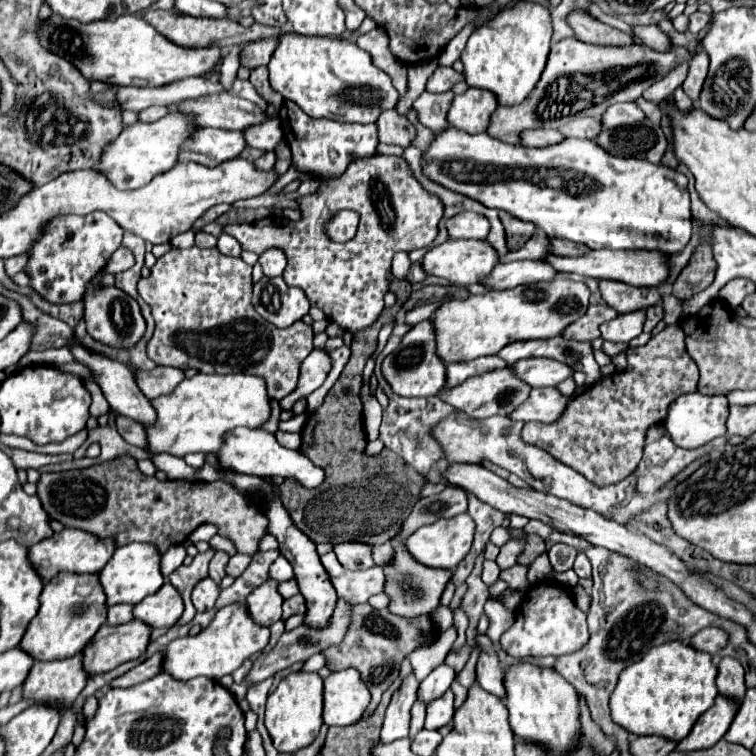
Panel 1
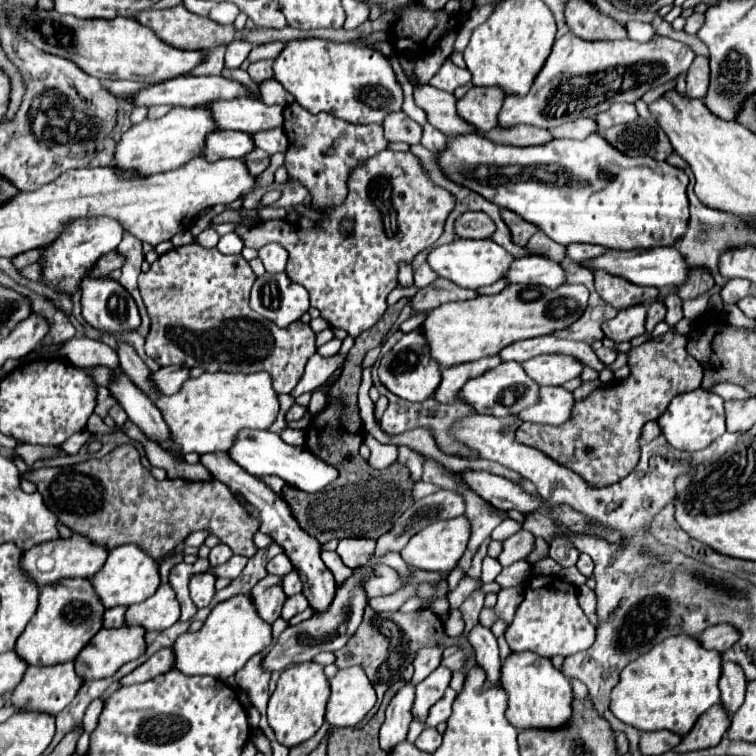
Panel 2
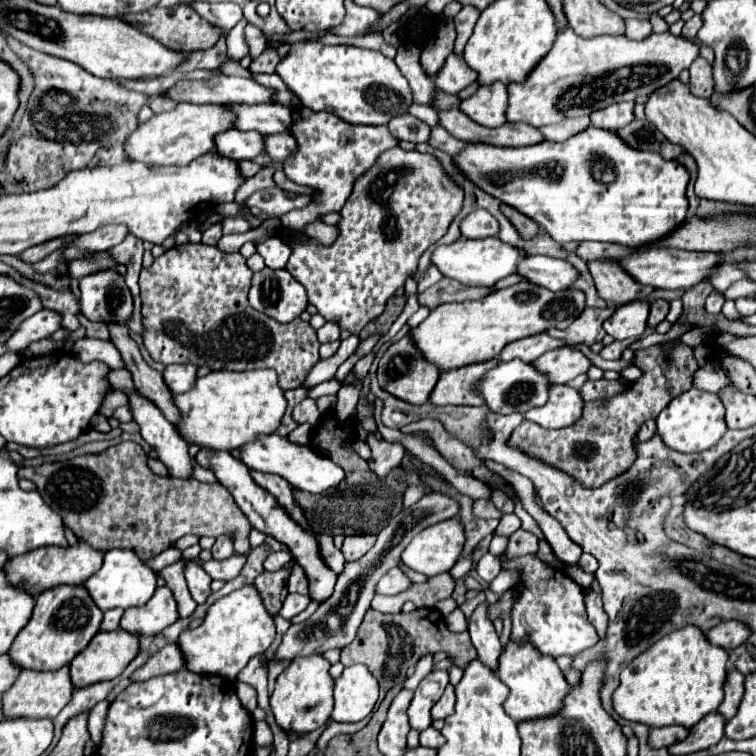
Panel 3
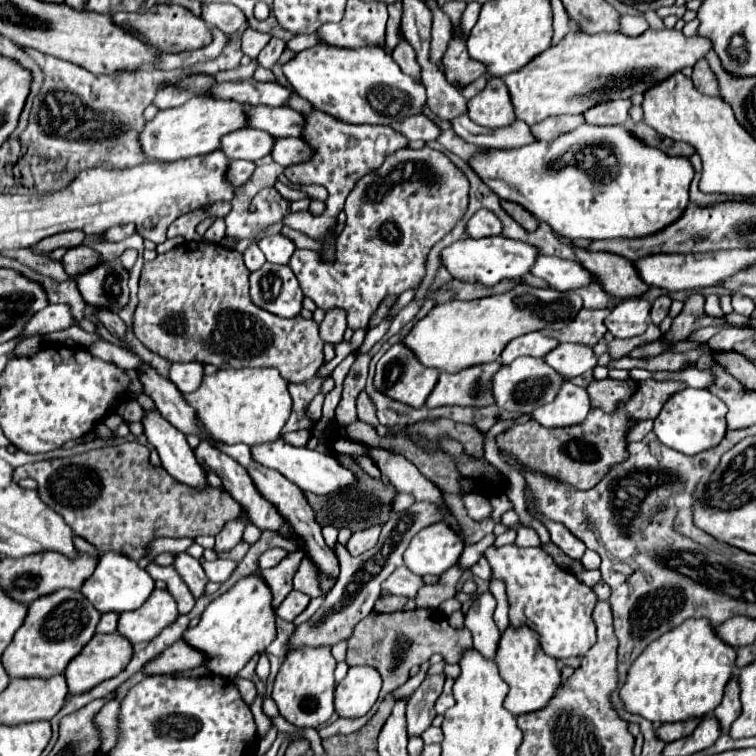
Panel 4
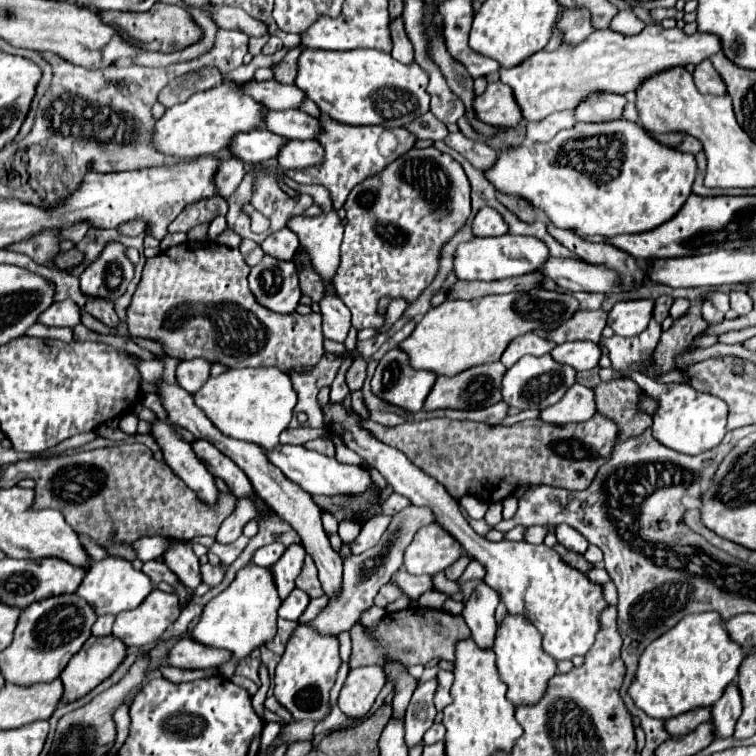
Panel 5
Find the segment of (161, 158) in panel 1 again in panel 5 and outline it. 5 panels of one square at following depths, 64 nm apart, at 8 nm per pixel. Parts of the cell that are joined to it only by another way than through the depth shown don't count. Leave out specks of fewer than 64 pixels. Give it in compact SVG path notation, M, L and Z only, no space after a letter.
M222 82L220 86L194 94L184 104L168 108L154 124L152 142L158 152L176 158L198 158L206 154L218 154L226 148L226 142L230 142L234 134L258 128L258 114L262 114L262 110L266 110L262 104L242 94L240 84Z

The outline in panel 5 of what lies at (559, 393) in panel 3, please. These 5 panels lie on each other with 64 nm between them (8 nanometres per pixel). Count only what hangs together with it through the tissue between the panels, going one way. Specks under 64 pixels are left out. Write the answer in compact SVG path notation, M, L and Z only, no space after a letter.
M572 384L556 404L540 412L540 420L550 424L570 424L570 422L586 422L594 414L596 414L594 392L582 384Z

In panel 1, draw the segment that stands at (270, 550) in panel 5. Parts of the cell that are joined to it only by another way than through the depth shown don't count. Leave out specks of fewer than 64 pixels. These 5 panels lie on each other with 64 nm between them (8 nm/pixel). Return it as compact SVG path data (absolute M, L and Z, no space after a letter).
M278 556L276 562L270 566L270 578L274 578L276 582L284 582L284 580L292 580L294 578L292 566L284 556Z

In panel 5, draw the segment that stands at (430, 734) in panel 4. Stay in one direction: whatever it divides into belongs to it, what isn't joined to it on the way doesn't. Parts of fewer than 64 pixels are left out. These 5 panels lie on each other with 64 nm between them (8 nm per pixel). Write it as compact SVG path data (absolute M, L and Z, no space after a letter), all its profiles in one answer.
M434 724L426 734L424 734L424 742L426 744L436 744L444 740L444 726L442 724Z

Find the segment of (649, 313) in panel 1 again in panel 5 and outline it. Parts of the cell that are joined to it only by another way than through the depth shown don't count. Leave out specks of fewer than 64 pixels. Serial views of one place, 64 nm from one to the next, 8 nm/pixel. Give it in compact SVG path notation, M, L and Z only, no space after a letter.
M660 296L656 302L654 302L654 312L652 312L652 318L656 322L662 322L666 316L668 316L668 310L672 306L674 298L672 296Z

